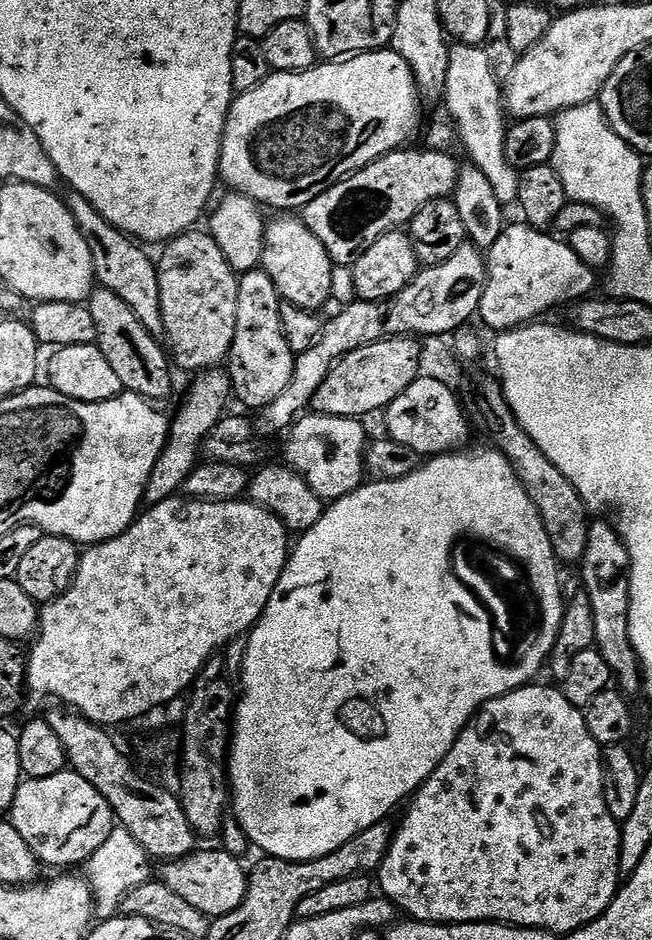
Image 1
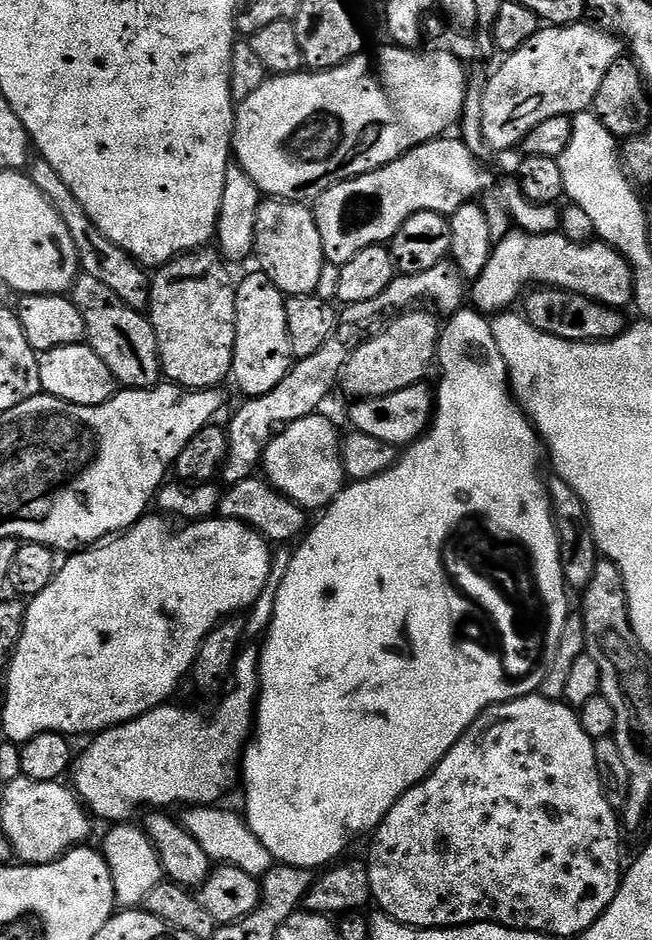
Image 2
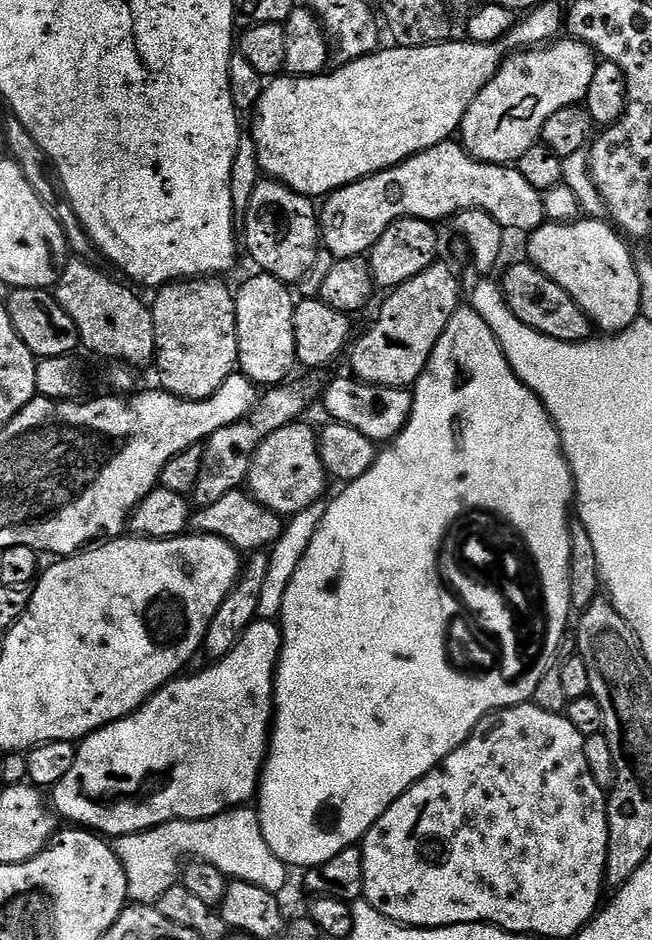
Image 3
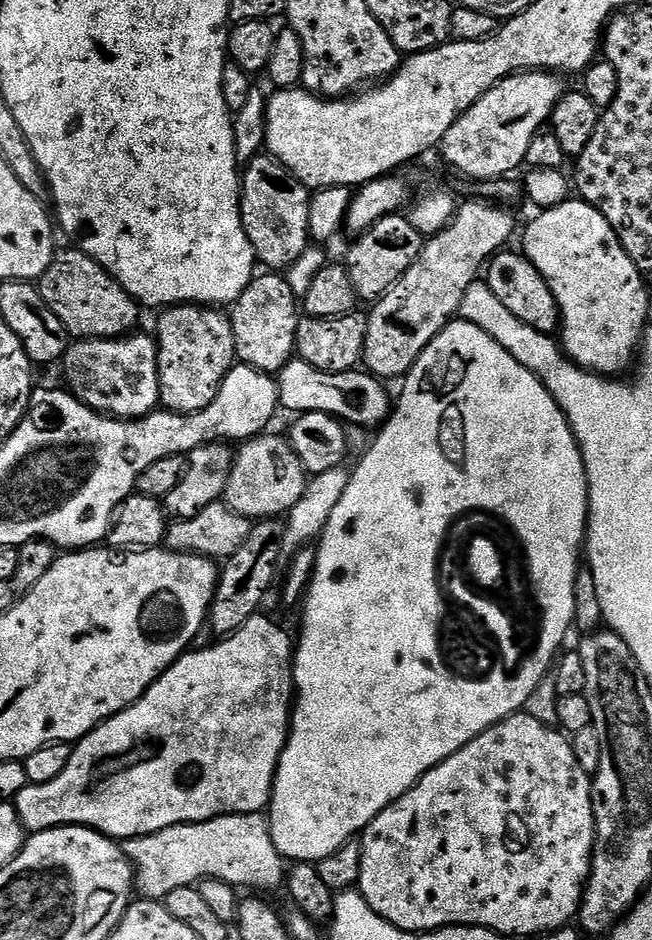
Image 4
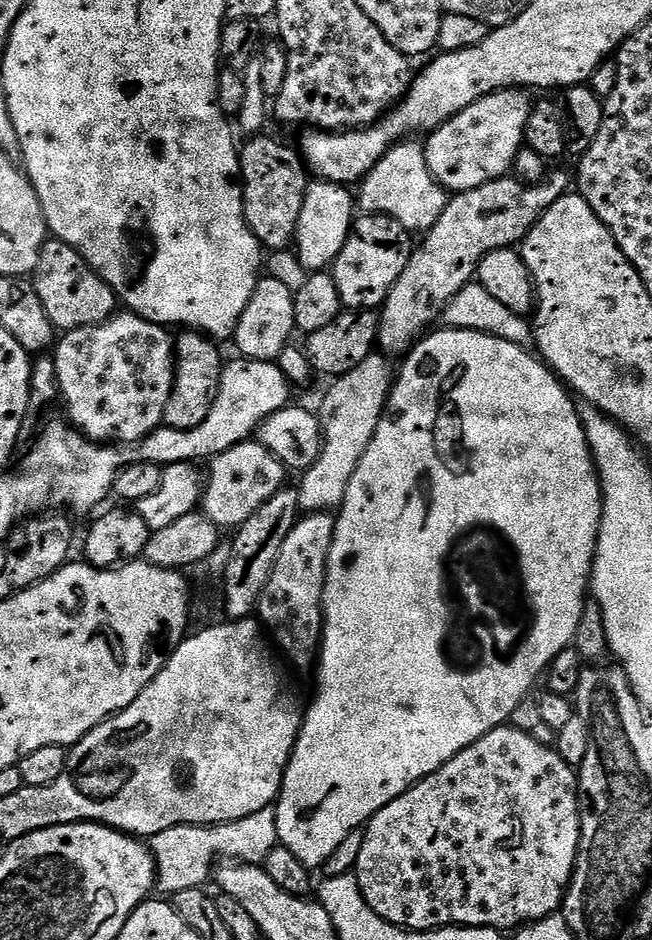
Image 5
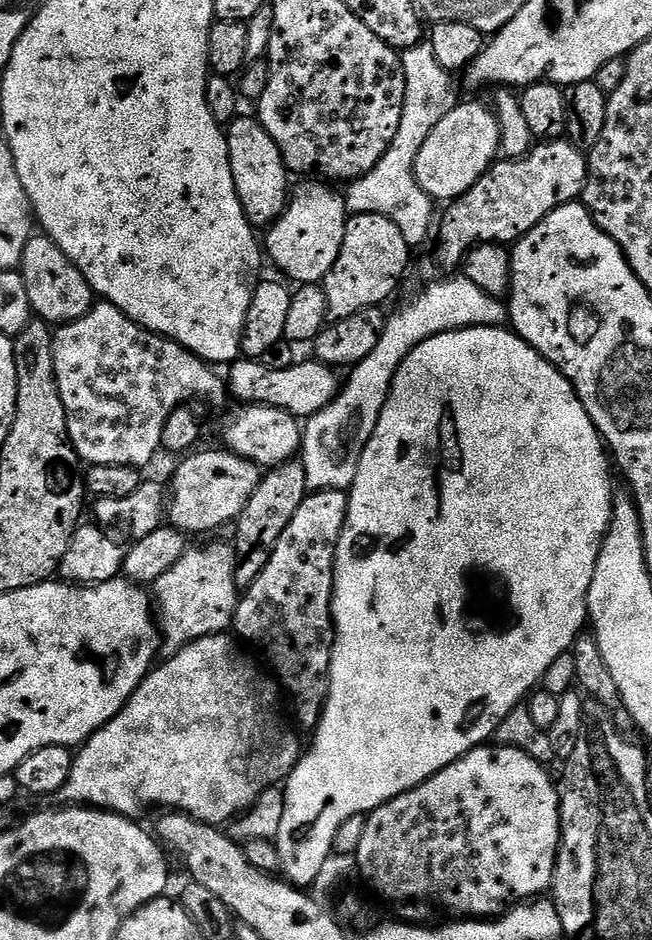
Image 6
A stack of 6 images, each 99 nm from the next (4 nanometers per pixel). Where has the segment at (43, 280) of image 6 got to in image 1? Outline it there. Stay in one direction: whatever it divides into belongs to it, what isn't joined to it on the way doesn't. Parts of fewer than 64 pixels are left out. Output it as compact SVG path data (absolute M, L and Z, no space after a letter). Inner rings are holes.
M97 287L86 303L96 327L95 345L105 355L111 369L118 374L123 391L133 392L149 402L166 399L172 392L173 369L170 367L169 353L162 344L160 349L156 341L159 339L148 332L142 322L138 322L138 314L134 314L134 310L130 310L130 306L126 306L126 302L122 302L122 298L110 290Z

